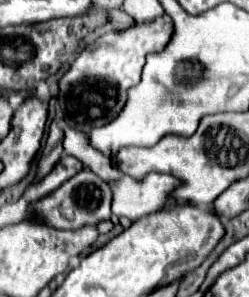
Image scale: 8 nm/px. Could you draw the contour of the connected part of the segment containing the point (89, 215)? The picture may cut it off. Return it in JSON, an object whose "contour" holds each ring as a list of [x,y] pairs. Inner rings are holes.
{"contour":[[[80,170],[72,178],[68,178],[58,190],[48,194],[46,198],[34,202],[28,214],[42,216],[50,226],[60,230],[74,230],[84,224],[96,226],[100,220],[110,220],[110,204],[112,204],[112,190],[110,186],[98,178],[92,170]]]}

